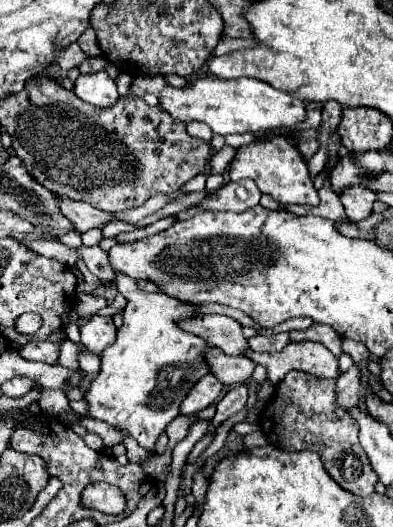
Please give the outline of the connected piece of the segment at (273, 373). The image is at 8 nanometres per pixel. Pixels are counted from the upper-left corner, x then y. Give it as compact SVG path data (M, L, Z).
M300 341L288 343L278 353L258 353L246 349L244 355L252 359L256 365L266 367L268 381L278 385L290 371L304 371L316 377L332 377L338 379L338 359L320 343L314 341Z

